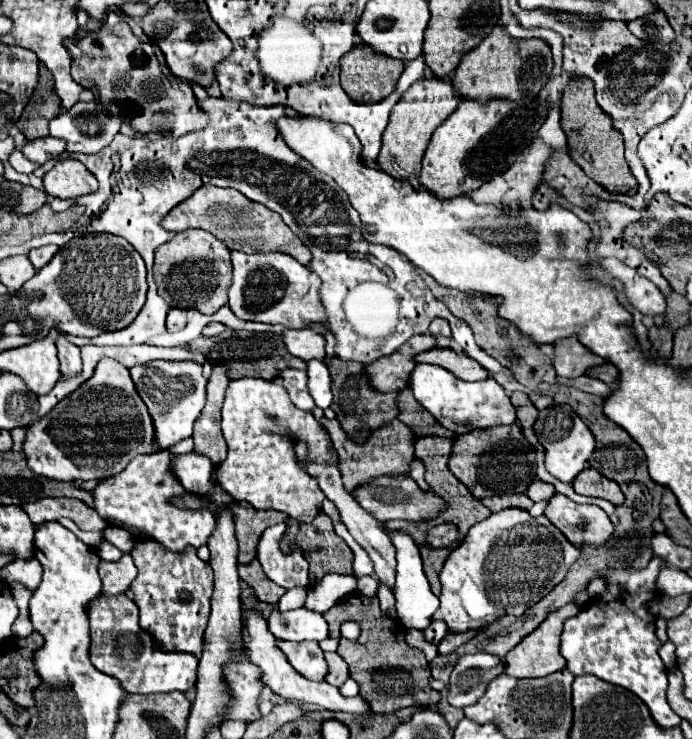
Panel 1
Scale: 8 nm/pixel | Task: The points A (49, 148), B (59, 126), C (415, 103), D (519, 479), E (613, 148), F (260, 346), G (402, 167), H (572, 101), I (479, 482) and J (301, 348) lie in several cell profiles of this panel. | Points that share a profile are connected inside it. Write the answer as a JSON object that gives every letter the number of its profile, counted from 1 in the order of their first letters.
{"A":1,"B":2,"C":3,"D":4,"E":5,"F":6,"G":3,"H":5,"I":4,"J":7}

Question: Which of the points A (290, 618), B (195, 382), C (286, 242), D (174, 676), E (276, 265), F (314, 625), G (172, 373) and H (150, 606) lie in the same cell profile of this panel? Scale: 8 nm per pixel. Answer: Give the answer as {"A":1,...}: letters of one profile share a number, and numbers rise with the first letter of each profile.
{"A":1,"B":2,"C":3,"D":4,"E":5,"F":1,"G":2,"H":6}

